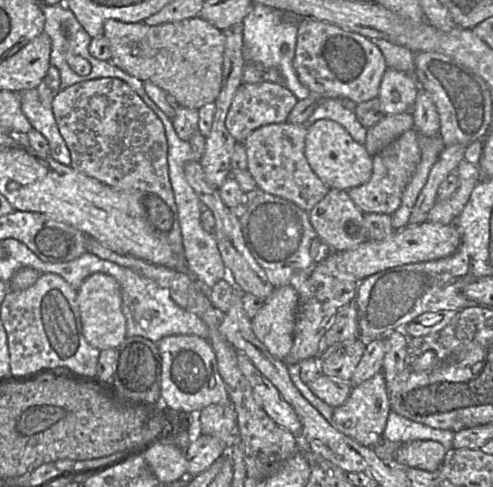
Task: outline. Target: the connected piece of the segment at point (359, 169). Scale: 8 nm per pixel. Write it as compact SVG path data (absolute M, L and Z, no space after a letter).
M322 119L308 126L305 157L315 174L330 188L347 191L367 183L372 175L372 155L332 120Z

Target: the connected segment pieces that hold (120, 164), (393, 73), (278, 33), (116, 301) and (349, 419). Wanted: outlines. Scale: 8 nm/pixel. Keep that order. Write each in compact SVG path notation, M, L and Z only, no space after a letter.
M112 77L75 83L61 90L53 98L51 106L59 132L70 153L70 167L132 195L140 207L140 218L145 228L165 241L177 257L177 267L173 269L187 272L178 211L168 174L167 139L164 126L156 114L127 83Z
M388 67L381 80L377 97L385 116L410 111L416 102L419 90L415 78Z
M253 4L245 16L243 26L243 57L246 63L255 63L263 70L277 68L282 73L282 85L289 89L298 100L304 100L311 94L298 78L293 66L293 57L297 41L297 25L303 18L297 14L288 14L265 5Z
M104 273L88 276L77 290L83 335L87 342L100 351L117 349L126 338L126 319L122 313L121 286L117 280Z
M383 372L375 374L370 379L352 388L343 405L334 409L331 425L360 444L369 434L383 437L385 425L390 413L390 404Z

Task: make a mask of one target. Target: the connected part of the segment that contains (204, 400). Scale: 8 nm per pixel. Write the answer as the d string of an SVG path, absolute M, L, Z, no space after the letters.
M171 335L158 343L161 356L161 403L195 416L211 404L229 402L225 384L217 369L215 352L208 339L196 335Z

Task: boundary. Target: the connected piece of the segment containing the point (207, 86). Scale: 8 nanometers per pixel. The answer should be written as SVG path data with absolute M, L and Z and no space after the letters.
M197 16L178 22L149 26L108 19L103 36L109 41L112 64L167 92L177 106L198 110L213 103L222 83L224 32Z

